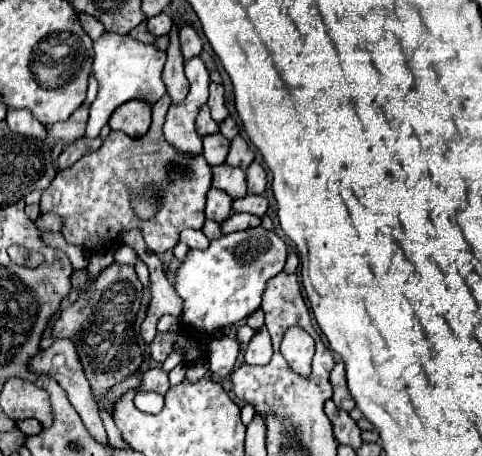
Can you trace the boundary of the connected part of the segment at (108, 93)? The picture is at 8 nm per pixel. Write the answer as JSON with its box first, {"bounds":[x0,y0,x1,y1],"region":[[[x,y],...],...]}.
{"bounds":[85,32,165,138],"region":[[[105,32],[93,44],[93,50],[95,50],[93,74],[99,82],[99,94],[89,108],[89,120],[87,120],[87,132],[85,132],[85,136],[89,136],[89,138],[99,136],[101,128],[109,122],[113,110],[117,106],[121,106],[123,102],[145,100],[147,104],[155,104],[165,94],[165,86],[161,80],[165,52],[157,50],[155,44],[143,44],[131,36]]]}

